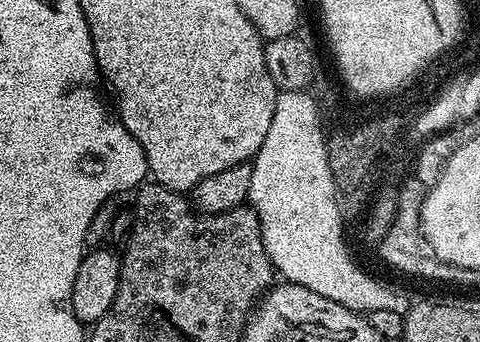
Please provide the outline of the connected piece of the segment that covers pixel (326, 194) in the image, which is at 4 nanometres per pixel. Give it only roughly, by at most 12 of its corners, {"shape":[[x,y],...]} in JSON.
{"shape":[[279,90],[248,203],[285,282],[412,306],[351,266],[314,105]]}

